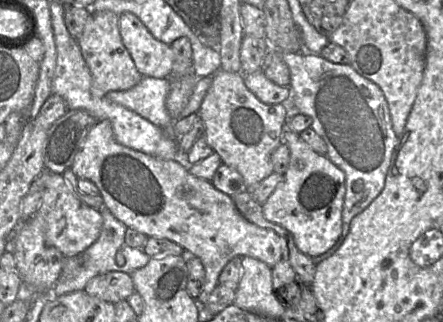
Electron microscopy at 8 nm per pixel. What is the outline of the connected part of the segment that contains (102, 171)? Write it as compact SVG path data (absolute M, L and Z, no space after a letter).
M98 121L90 129L85 141L75 155L70 167L77 178L93 182L109 210L120 222L147 237L168 239L184 250L187 256L201 260L205 269L204 284L197 298L198 304L204 304L219 283L219 275L226 264L236 257L252 257L272 268L283 255L283 239L271 229L261 228L247 221L238 211L233 198L217 190L211 181L192 175L179 161L164 160L119 144L113 133L111 122Z

